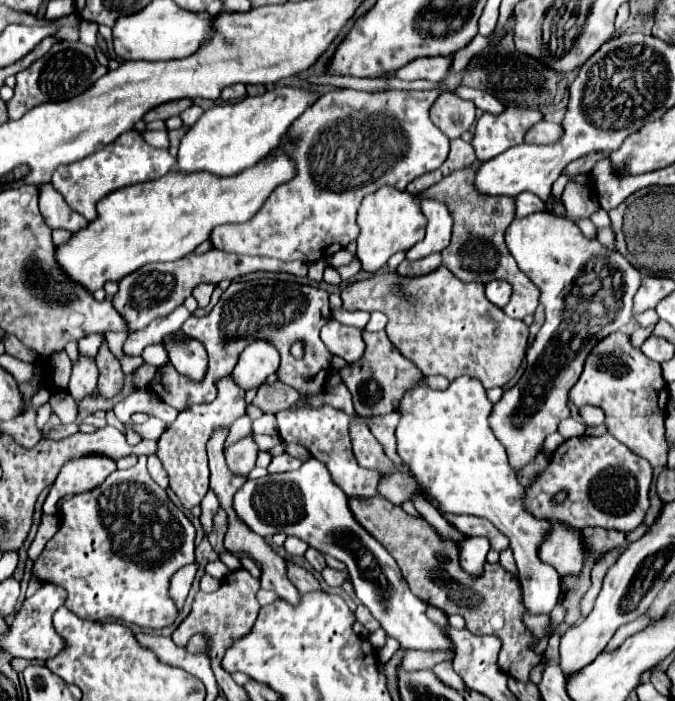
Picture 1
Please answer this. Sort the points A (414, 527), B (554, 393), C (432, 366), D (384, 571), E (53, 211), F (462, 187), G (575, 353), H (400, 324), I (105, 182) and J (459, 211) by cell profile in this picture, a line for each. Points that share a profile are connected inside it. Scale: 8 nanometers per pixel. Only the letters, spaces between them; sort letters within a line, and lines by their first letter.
A
B G
C H
D
E
F J
I

